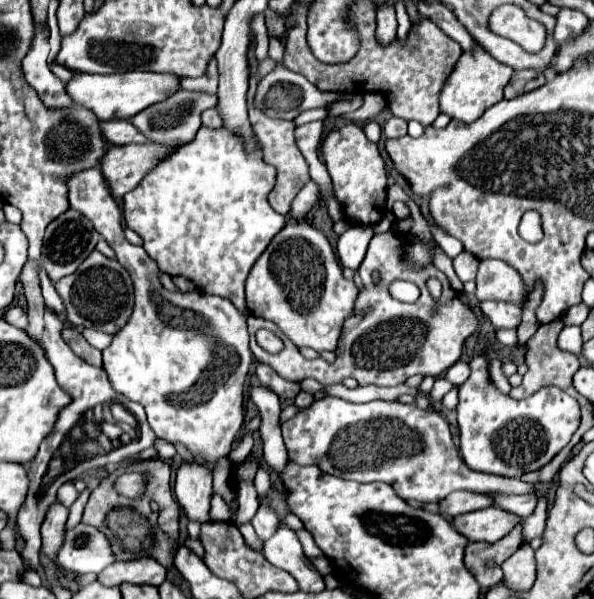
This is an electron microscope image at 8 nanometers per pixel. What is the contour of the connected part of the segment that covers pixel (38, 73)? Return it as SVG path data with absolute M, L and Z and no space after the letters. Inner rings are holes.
M35 25L35 39L29 55L23 59L25 80L43 99L47 107L63 109L71 107L71 97L65 93L65 83L55 77L47 65L49 55L49 31Z

